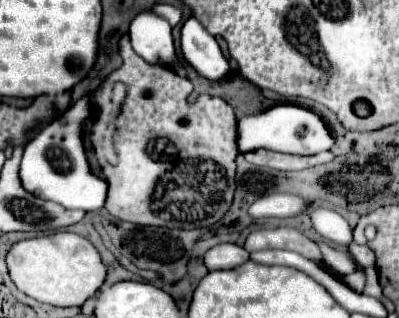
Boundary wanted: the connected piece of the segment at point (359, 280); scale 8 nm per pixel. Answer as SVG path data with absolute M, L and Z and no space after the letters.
M359 268L355 274L349 274L349 276L343 276L343 282L353 288L355 292L361 292L363 286L365 286L365 272Z

